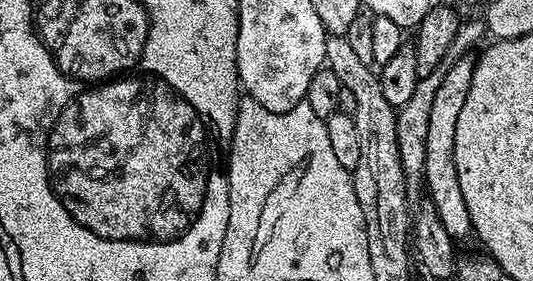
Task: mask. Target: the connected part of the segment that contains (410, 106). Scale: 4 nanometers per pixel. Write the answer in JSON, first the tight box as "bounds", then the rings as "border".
{"bounds":[395,18,486,204],"border":[[[483,18],[466,19],[460,24],[455,34],[454,42],[447,50],[446,57],[435,67],[433,73],[421,76],[420,82],[414,87],[413,96],[400,107],[396,114],[395,132],[398,138],[399,161],[402,162],[404,184],[408,194],[409,204],[419,204],[424,187],[427,128],[430,126],[431,106],[434,105],[435,94],[442,85],[450,67],[460,58],[465,58],[469,51],[482,37],[486,35],[486,23]]]}

